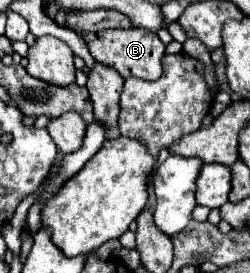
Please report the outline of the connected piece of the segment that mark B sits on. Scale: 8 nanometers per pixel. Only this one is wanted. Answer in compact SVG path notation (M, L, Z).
M129 28L129 30L109 30L109 32L95 32L85 34L81 30L75 30L85 42L91 52L91 56L113 70L117 70L123 78L135 76L141 80L157 80L161 76L161 58L165 54L165 44L159 40L155 32L149 32L145 28Z

